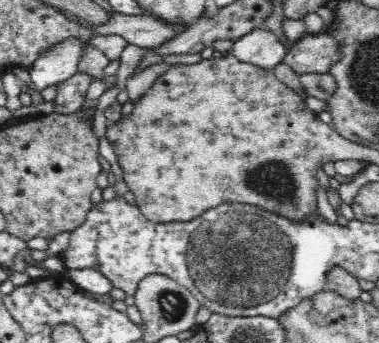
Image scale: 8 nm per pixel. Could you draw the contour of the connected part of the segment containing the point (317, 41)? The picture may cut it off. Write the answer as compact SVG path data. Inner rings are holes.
M328 33L306 34L299 41L290 43L283 64L299 74L326 73L334 62L339 62L342 45Z

